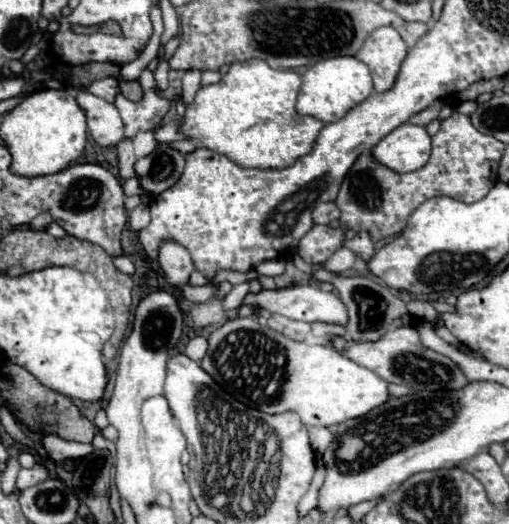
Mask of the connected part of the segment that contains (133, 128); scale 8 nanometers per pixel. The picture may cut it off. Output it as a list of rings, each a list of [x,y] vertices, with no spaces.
[[[145,69],[139,77],[139,83],[143,87],[143,99],[133,103],[125,99],[121,93],[115,97],[115,107],[121,113],[121,119],[125,123],[125,137],[133,137],[139,131],[151,131],[159,127],[161,119],[171,107],[171,99],[165,99],[155,93],[156,82],[149,69]]]

